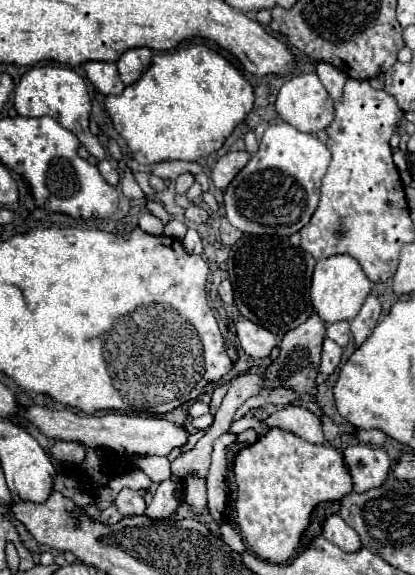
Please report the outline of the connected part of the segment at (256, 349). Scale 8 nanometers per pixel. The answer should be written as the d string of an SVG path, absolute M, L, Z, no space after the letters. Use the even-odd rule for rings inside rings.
M240 320L236 324L236 336L240 340L242 350L252 358L266 358L278 342L272 332L268 332L266 328L260 328L250 320Z

